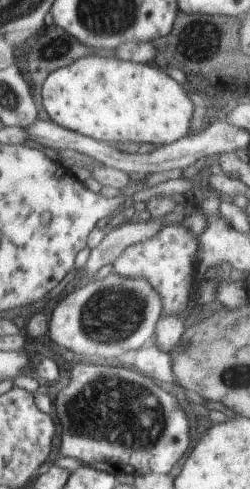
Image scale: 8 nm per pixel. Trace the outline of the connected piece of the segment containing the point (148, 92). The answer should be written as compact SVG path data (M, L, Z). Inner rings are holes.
M83 57L47 77L43 85L43 107L54 123L80 135L109 144L118 142L154 143L157 147L171 144L191 133L193 103L182 85L175 82L153 63L137 64L116 57Z

